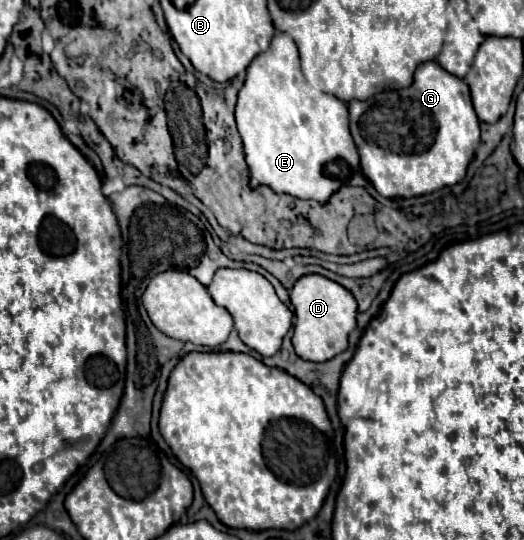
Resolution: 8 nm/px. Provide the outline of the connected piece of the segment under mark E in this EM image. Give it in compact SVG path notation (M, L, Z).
M276 32L270 48L256 56L248 66L248 74L236 102L236 126L244 144L244 156L250 174L250 188L268 186L276 194L290 194L300 200L316 200L326 204L342 186L342 174L354 174L360 168L360 156L351 136L348 104L322 90L320 80L308 80L302 72L300 52L294 40Z

